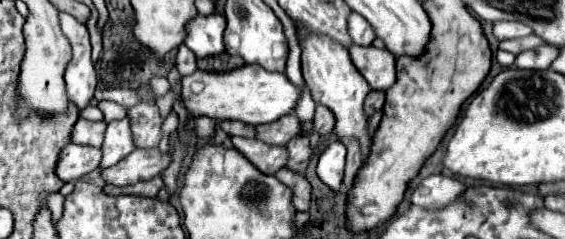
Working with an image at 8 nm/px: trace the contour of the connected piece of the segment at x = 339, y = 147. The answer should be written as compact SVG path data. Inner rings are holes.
M333 141L323 155L319 157L319 165L317 165L317 175L319 179L331 187L333 191L341 189L343 183L343 171L345 171L345 155L347 149L341 141Z

